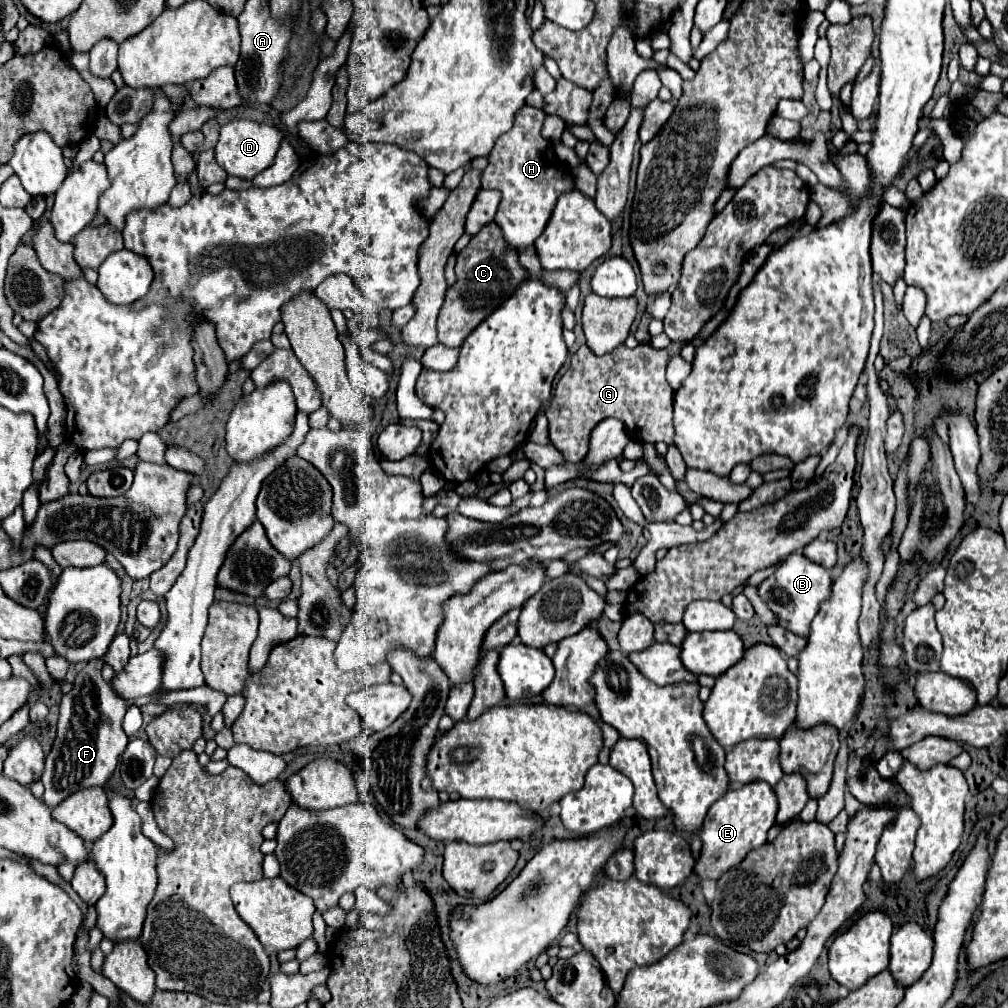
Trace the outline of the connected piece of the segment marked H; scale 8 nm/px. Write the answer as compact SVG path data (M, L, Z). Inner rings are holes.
M520 108L518 116L514 116L514 128L498 136L488 156L490 162L482 174L482 188L498 190L502 194L496 224L502 228L504 240L516 250L528 248L536 242L548 224L558 196L576 188L570 168L558 160L552 144L546 144L540 136L544 118L546 114L540 108Z

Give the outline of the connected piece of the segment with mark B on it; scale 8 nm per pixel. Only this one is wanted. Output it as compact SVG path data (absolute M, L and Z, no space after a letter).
M794 552L780 564L780 568L770 578L766 578L758 586L758 592L760 592L760 598L768 604L768 608L778 616L780 626L794 632L796 636L808 638L812 618L818 614L820 604L830 598L832 578L826 568L822 568L820 564L812 564L806 556L802 556L800 552Z

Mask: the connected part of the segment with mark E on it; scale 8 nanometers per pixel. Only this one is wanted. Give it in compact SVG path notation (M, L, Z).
M754 782L746 784L738 790L728 790L718 802L714 802L704 818L704 826L700 830L700 840L702 840L702 850L700 858L694 864L694 874L700 880L718 880L724 872L730 868L738 866L746 854L762 844L766 844L768 830L774 826L776 820L776 794L772 786Z

